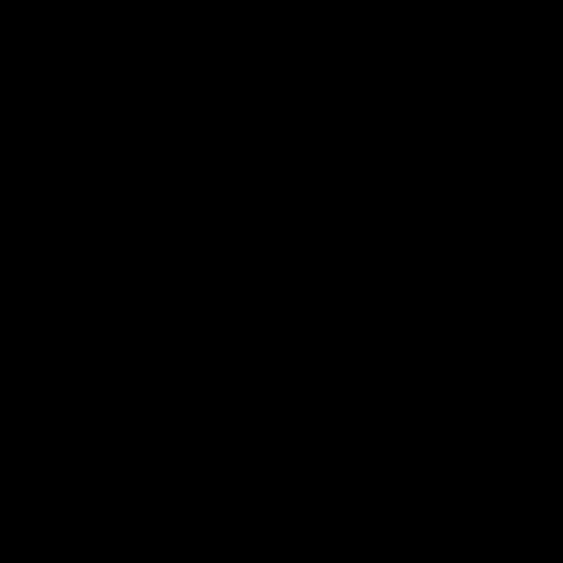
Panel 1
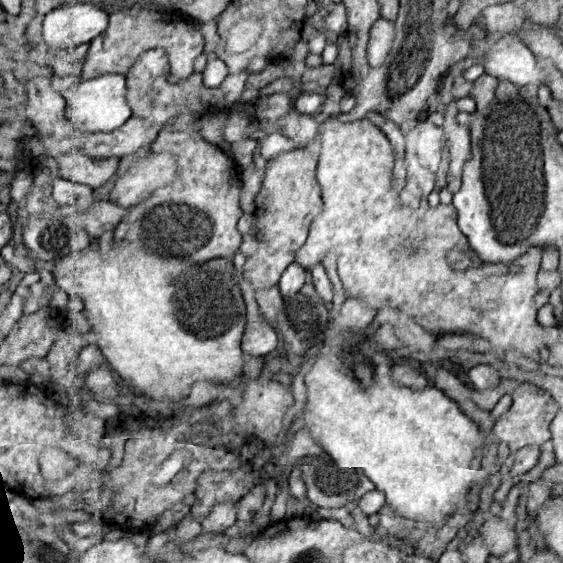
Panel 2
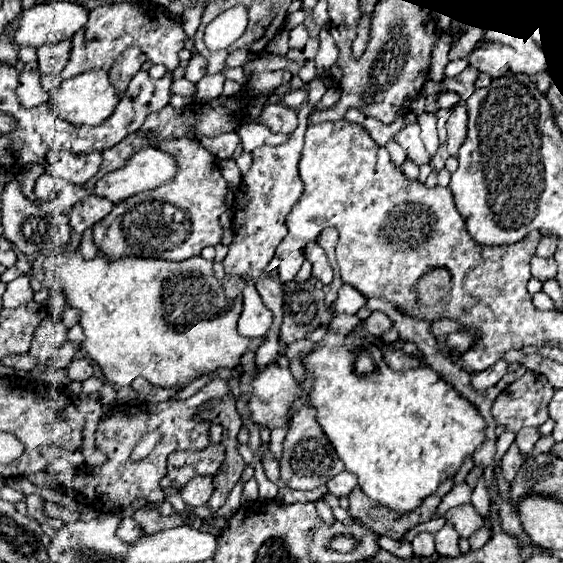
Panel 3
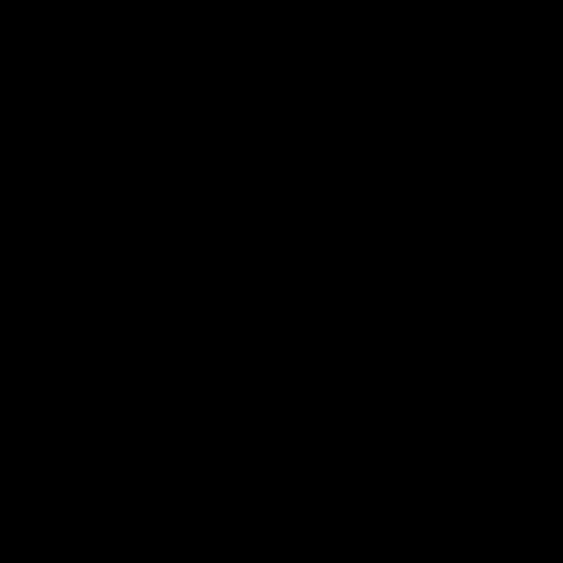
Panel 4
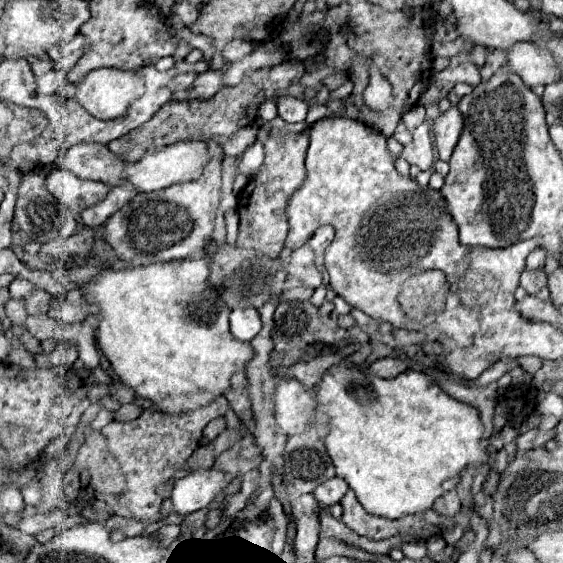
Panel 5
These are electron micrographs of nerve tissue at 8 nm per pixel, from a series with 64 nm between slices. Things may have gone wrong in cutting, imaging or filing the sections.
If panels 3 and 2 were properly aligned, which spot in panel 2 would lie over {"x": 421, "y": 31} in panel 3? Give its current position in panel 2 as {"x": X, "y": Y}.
{"x": 439, "y": 34}

